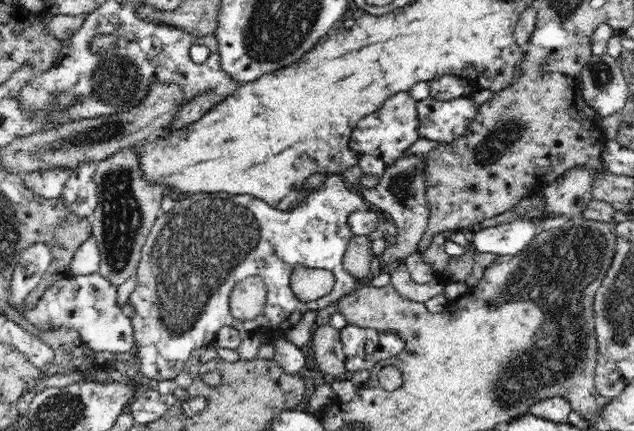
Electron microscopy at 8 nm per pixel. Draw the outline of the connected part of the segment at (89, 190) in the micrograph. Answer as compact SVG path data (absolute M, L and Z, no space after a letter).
M97 162L80 163L68 177L60 199L66 204L68 210L80 218L88 218L92 222L93 213L97 204L94 173Z

